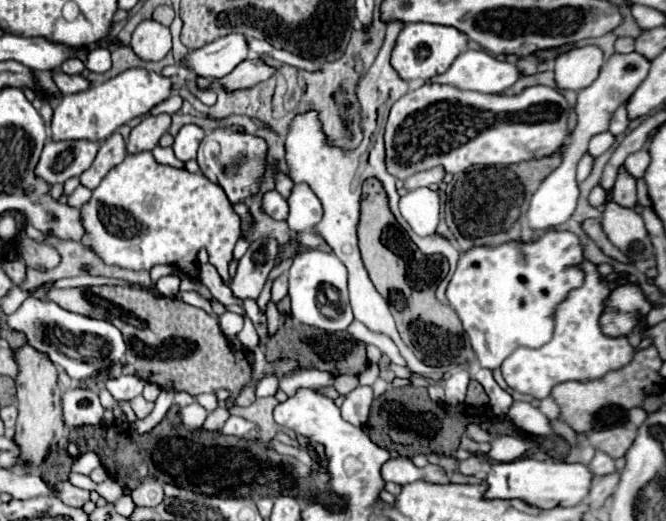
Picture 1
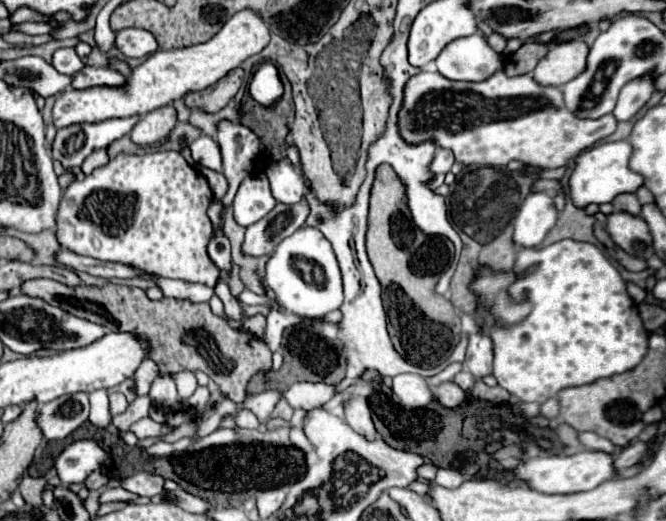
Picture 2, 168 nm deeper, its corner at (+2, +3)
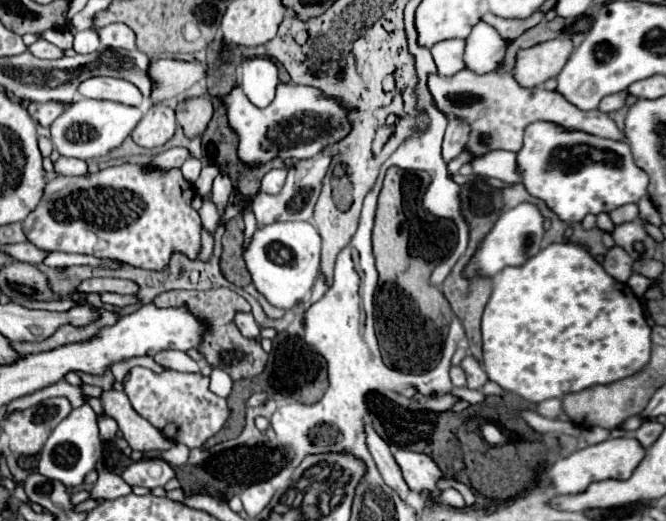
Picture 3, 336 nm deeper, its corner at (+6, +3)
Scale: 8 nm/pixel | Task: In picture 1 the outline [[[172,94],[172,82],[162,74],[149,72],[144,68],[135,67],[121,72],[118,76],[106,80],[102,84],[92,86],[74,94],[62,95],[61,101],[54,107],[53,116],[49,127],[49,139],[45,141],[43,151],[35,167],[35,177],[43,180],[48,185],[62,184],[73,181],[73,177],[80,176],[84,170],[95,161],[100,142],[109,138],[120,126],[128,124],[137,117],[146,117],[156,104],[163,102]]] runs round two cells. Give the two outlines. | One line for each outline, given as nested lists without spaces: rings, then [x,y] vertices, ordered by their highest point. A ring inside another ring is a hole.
[[[135,67],[121,72],[102,84],[92,86],[74,94],[62,95],[54,107],[49,127],[49,139],[55,142],[65,140],[90,140],[101,142],[109,138],[120,126],[137,117],[146,117],[156,104],[172,94],[172,82],[162,74]]]
[[[47,139],[35,167],[35,177],[40,178],[40,180],[43,180],[43,182],[48,185],[63,185],[65,181],[73,181],[73,177],[80,176],[84,170],[88,170],[91,164],[93,164],[99,147],[100,142],[91,142],[90,140],[65,140],[55,142]]]

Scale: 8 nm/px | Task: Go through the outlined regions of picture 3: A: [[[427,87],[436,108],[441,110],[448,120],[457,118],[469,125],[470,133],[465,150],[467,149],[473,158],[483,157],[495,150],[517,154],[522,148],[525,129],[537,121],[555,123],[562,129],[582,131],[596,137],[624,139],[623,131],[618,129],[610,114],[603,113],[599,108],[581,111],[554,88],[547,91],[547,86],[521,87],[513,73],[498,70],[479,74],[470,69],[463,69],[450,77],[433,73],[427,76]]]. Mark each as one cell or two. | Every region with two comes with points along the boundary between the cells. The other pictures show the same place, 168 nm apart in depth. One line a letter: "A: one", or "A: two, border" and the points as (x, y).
A: one

